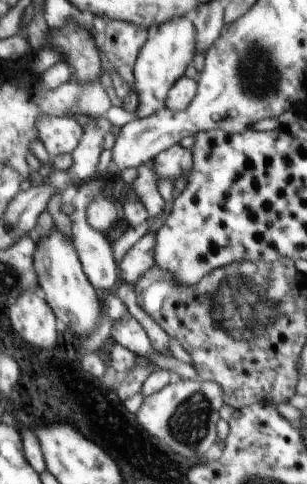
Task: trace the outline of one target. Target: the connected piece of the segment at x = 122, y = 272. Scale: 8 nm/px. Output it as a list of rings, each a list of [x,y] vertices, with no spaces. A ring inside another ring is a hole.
[[[146,232],[124,254],[117,265],[119,282],[134,285],[136,280],[154,264],[155,232]]]

